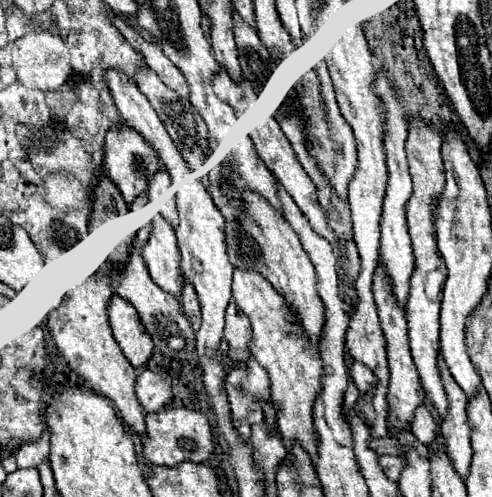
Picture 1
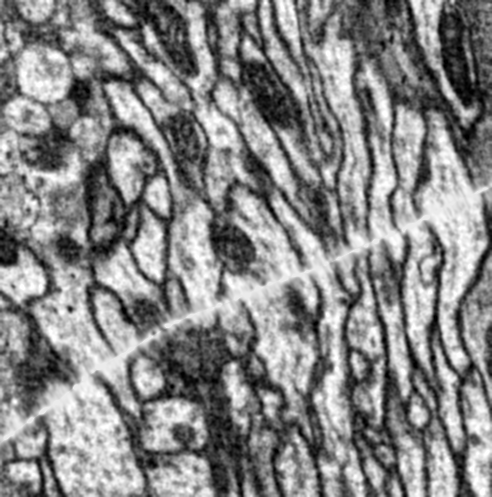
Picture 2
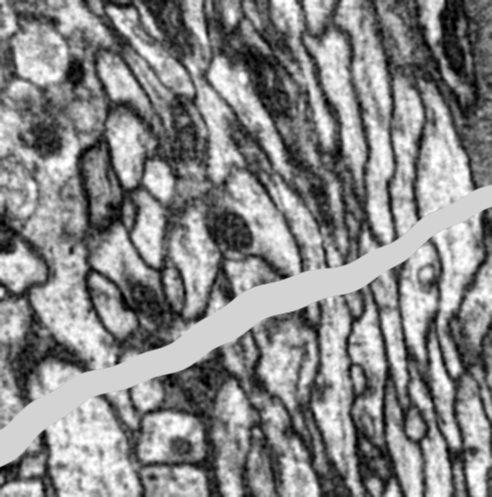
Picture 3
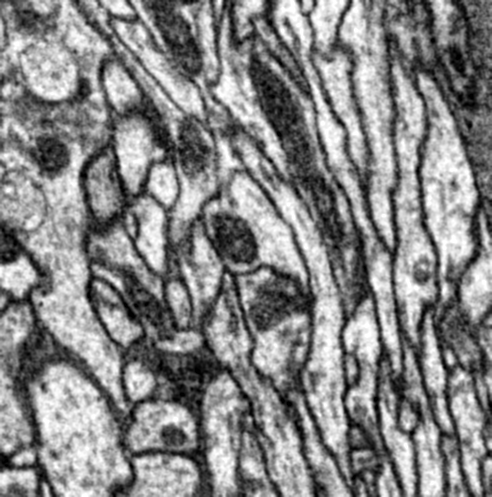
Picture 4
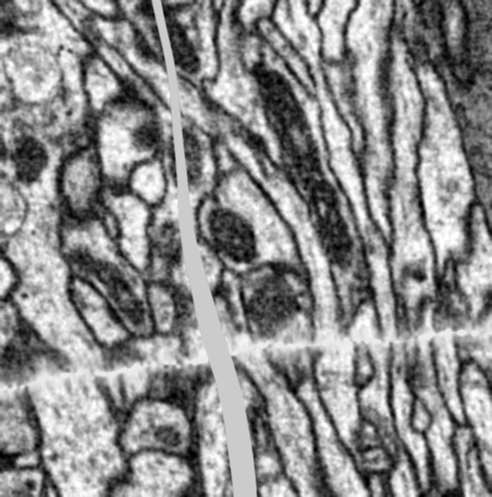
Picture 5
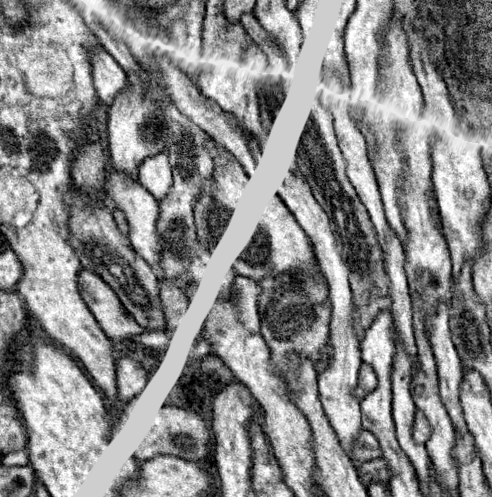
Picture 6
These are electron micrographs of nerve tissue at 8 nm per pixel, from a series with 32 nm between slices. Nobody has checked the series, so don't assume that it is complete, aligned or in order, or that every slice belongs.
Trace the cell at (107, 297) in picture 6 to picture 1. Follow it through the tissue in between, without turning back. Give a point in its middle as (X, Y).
(138, 348)

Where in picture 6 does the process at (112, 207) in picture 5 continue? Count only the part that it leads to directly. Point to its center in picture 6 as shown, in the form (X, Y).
(140, 207)

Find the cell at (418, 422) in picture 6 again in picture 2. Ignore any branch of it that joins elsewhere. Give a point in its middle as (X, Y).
(418, 414)

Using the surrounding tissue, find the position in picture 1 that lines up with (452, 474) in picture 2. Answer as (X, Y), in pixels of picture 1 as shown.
(456, 488)

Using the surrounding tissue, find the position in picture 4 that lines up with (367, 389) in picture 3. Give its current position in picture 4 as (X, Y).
(361, 378)

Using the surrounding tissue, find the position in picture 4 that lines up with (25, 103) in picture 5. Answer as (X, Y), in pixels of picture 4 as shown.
(44, 101)

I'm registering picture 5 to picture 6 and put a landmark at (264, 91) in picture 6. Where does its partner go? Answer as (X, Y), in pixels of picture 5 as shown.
(272, 96)

